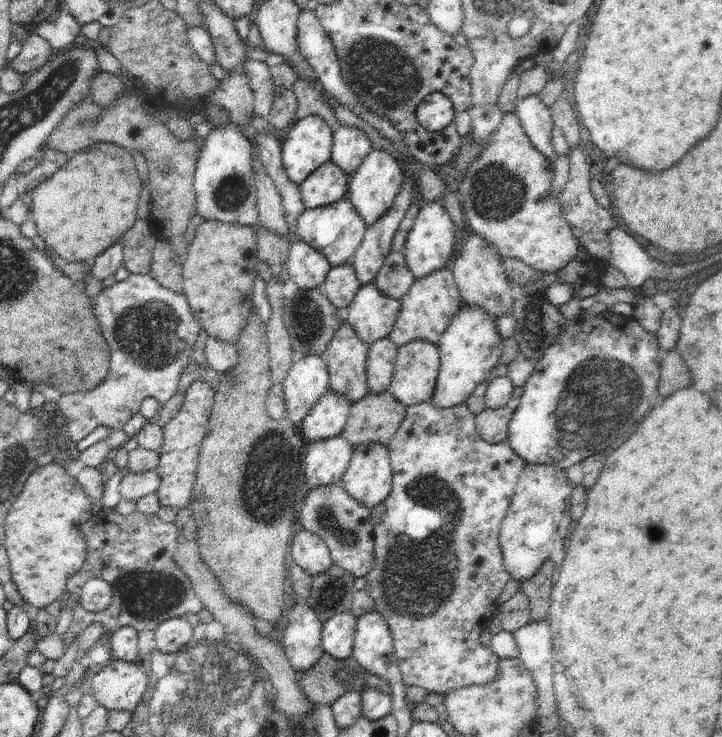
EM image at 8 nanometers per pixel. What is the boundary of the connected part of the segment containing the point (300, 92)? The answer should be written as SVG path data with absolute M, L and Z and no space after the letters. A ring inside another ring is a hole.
M299 79L292 86L291 90L297 97L298 102L295 115L297 121L308 116L319 115L332 132L339 128L338 120L334 112L330 109L330 106L325 102L321 90L314 87L311 83L306 83Z

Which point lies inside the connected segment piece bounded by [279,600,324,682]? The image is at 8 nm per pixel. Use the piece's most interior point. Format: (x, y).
(302, 638)

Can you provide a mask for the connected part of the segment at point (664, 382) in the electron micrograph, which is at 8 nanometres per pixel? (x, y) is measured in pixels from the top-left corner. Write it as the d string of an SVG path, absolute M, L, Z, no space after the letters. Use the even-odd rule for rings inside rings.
M673 349L661 362L661 374L657 387L658 400L666 399L674 390L686 388L690 384L692 384L692 376L679 352Z

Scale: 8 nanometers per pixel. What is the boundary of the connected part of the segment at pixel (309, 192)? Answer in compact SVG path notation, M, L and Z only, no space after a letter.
M330 160L299 186L304 209L323 208L347 198L349 182L350 176Z

